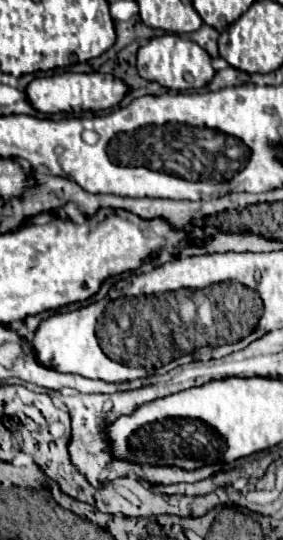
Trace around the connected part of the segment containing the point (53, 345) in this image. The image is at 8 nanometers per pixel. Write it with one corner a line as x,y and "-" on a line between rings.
101,299
101,301
95,301
87,307
79,307
79,309
73,309
73,311
65,311
65,313
55,313
51,315
49,319
45,319
37,333
35,333
35,339
33,339
33,351
35,351
35,357
45,365
45,367
51,367
51,369
57,369
61,373
73,373
73,375
81,375
81,377
87,377
87,379
101,379
105,383
127,383
127,381
135,381
135,379
143,378
137,377
137,369
133,367
127,367
127,365
121,365
117,361
111,361
103,349
99,347
99,341
95,337
95,323
97,319
101,317
101,313
105,311
109,299

